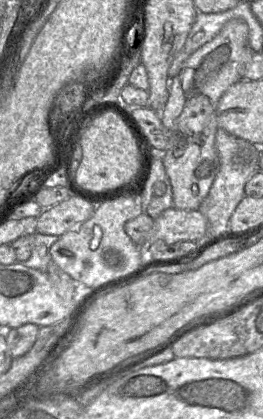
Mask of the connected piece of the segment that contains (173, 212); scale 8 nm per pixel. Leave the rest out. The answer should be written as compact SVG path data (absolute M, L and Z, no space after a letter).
M175 207L164 210L153 219L153 226L146 235L147 243L163 240L167 244L179 241L199 242L207 232L208 220L199 211L185 211Z

